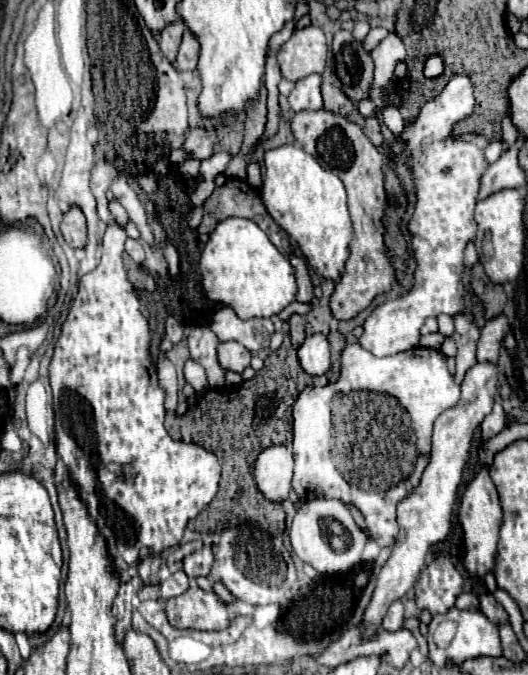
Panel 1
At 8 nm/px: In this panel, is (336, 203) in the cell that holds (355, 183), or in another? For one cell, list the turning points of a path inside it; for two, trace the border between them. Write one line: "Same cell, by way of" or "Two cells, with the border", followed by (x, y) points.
Two cells, with the border (308, 154), (315, 155), (323, 167), (334, 172), (344, 183), (353, 228), (353, 240), (349, 245), (349, 257)

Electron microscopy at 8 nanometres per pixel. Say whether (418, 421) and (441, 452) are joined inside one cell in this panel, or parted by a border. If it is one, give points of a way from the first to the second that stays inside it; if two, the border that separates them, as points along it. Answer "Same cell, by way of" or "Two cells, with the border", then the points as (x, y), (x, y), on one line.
Two cells, with the border (397, 518), (398, 504), (414, 491), (417, 483), (420, 483), (422, 474), (430, 461), (435, 421), (442, 412), (458, 405), (461, 396), (460, 385)

